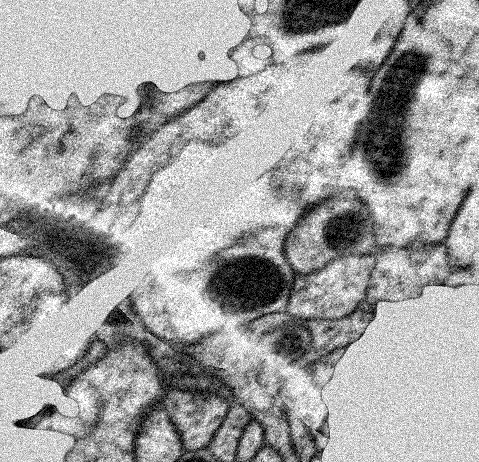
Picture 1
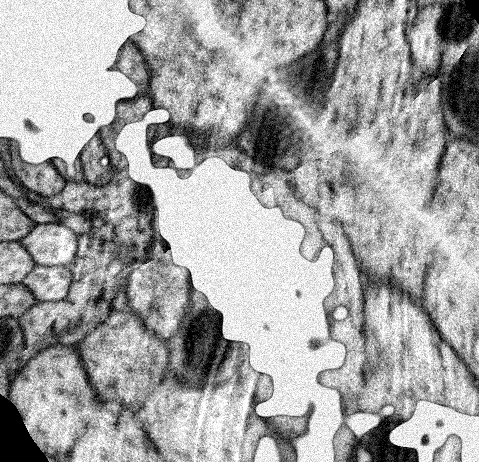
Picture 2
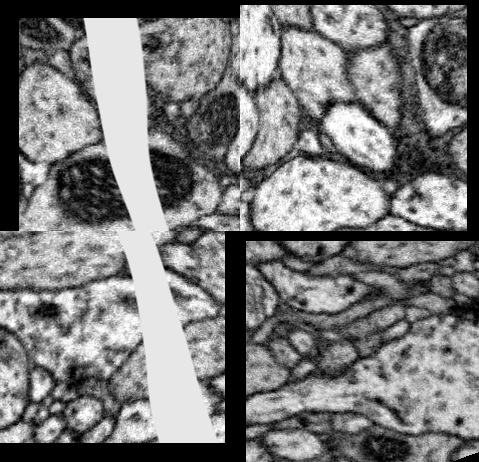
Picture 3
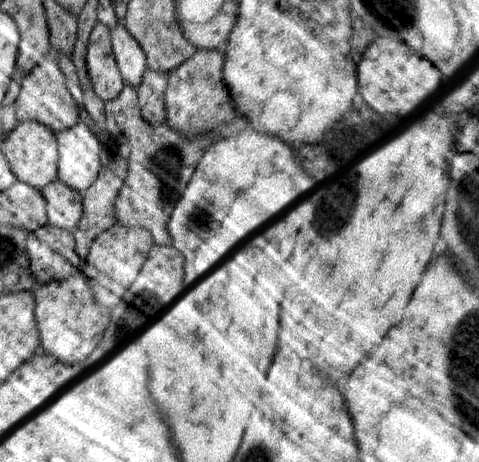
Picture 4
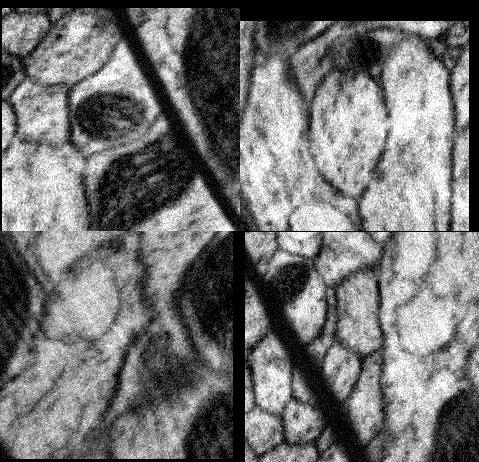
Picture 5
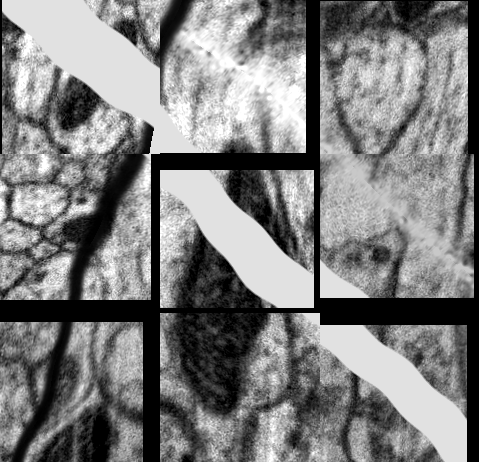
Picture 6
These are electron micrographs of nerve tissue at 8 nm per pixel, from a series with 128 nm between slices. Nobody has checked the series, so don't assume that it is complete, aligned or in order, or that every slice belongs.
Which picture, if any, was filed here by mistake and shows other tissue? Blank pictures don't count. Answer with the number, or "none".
3

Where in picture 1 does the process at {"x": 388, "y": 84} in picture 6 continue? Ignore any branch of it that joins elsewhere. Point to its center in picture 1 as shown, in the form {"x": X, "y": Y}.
{"x": 17, "y": 298}

